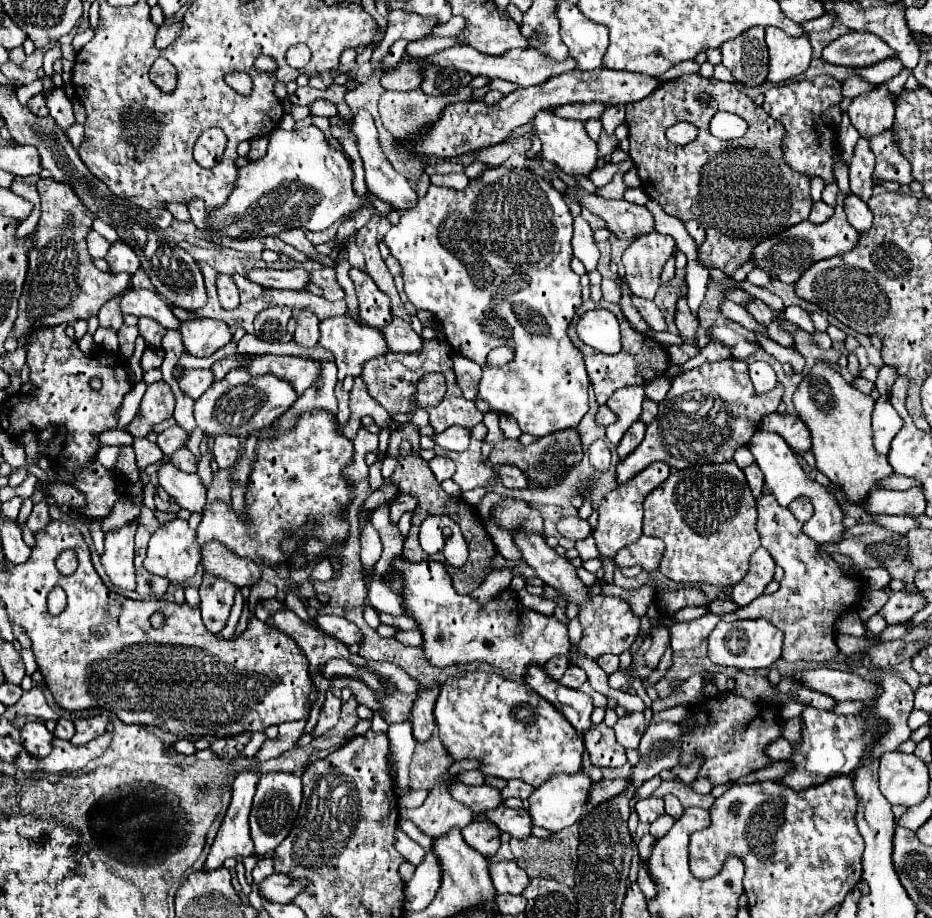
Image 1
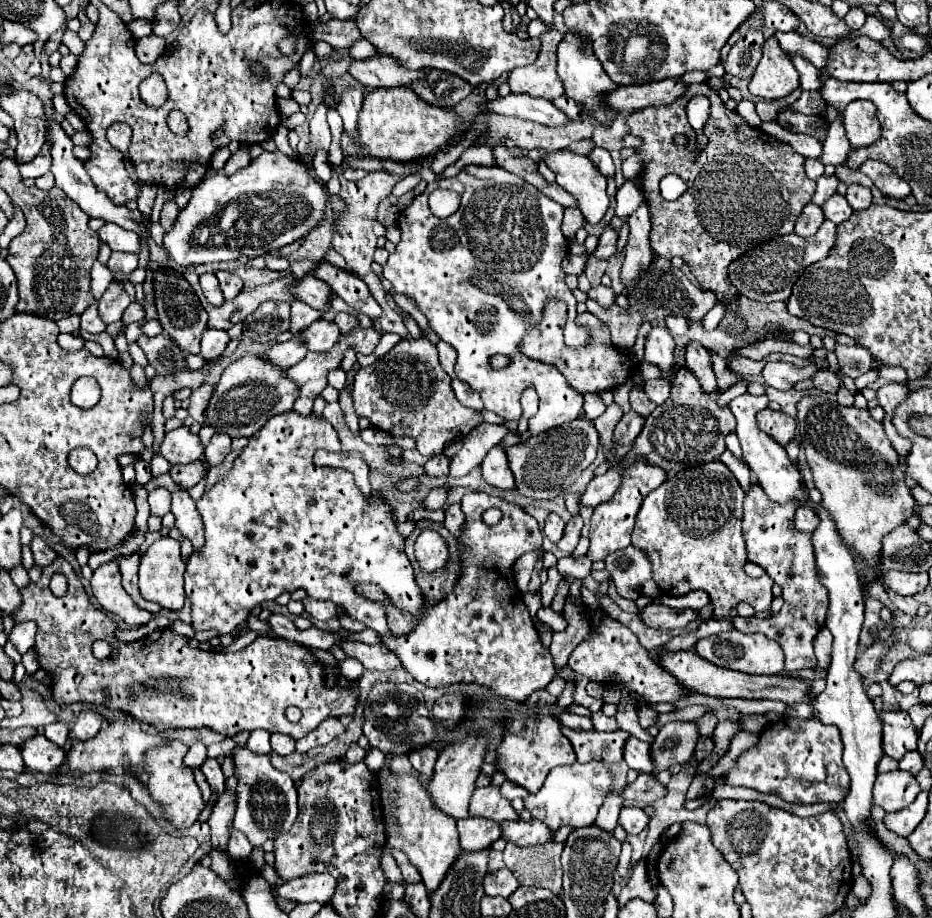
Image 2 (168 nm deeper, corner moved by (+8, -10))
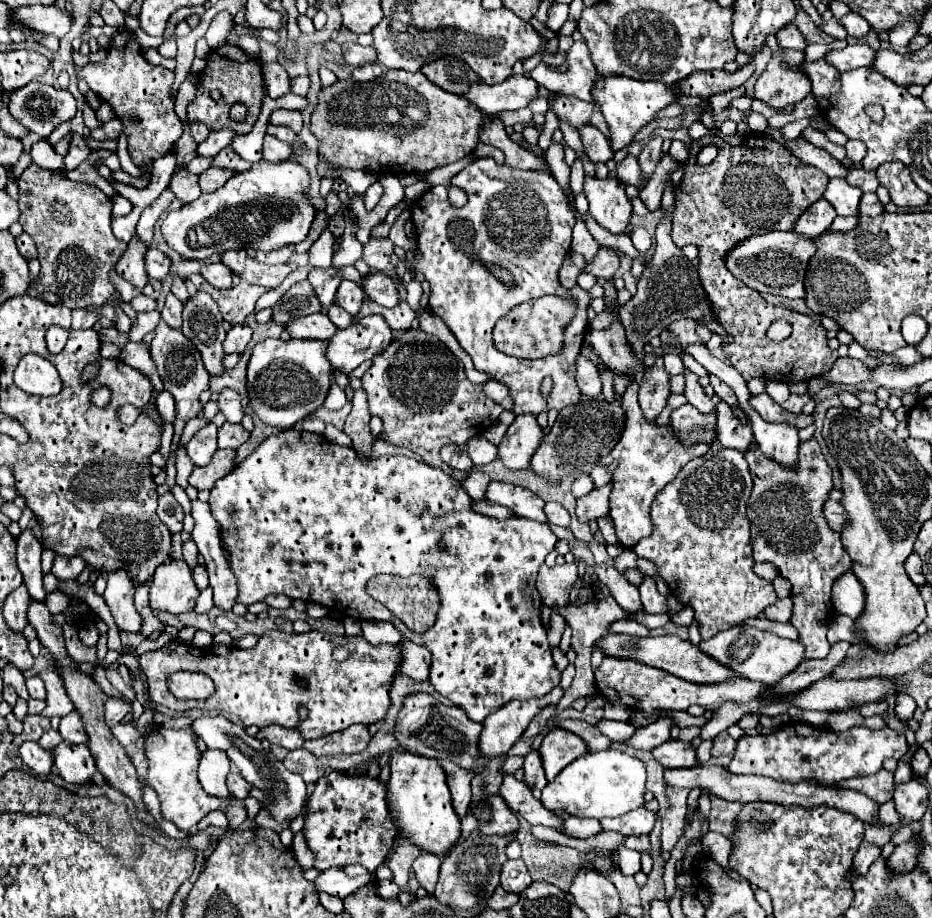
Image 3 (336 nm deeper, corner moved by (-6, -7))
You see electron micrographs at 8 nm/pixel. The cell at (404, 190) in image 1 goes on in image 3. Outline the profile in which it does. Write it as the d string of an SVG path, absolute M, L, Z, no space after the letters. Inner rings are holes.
M373 61L371 65L355 67L355 69L353 69L353 79L355 79L355 81L371 81L371 79L375 79L375 77L381 75L381 73L383 73L383 67L381 67L377 61Z

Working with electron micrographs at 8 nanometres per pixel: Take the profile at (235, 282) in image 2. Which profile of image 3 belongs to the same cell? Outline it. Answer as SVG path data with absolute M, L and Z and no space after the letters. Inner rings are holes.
M229 249L227 253L221 253L221 263L227 265L231 271L243 271L247 259L245 249Z

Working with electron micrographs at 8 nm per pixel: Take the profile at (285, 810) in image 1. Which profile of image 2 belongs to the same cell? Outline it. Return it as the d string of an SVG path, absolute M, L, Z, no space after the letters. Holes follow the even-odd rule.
M235 748L235 774L239 776L237 786L237 812L233 826L241 830L253 848L261 848L267 840L275 840L281 832L287 832L297 818L297 790L289 774L279 772L271 766L269 756L255 754L247 748Z

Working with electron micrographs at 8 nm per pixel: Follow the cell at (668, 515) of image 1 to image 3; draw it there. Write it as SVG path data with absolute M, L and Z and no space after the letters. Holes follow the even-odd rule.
M719 449L715 453L709 451L697 459L691 459L687 465L683 465L677 477L657 493L651 509L655 529L651 537L641 539L633 547L641 559L657 565L659 575L665 579L671 595L695 611L695 621L699 623L703 639L711 639L715 633L729 627L743 625L745 619L759 617L767 605L777 601L773 585L753 573L755 561L751 557L749 521L745 515L751 489L753 481L743 453L735 449Z

